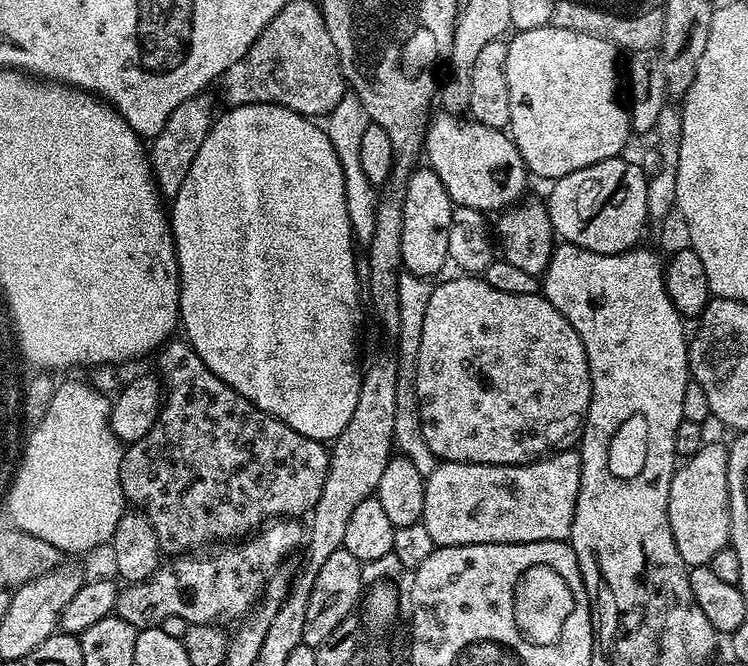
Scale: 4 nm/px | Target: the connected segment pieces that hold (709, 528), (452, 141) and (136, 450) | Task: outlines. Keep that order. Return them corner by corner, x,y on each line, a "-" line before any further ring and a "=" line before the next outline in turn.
705,443
698,454
687,457
677,467
670,482
668,521
685,565
707,566
718,550
729,547
732,515
728,509
728,448
725,445
=
445,110
437,111
429,119
422,149
427,167
442,178
453,205
477,208
485,214
499,213
525,195
524,187
530,181
528,167
507,131
477,122
467,124
464,120
=
169,339
158,352
158,376
166,389
158,418
145,436
124,448
120,467
124,499
147,516
154,526
154,534
158,534
161,549
168,554
188,554
211,545
208,544
211,540
236,542
257,531
265,522
311,513
326,482
329,449
319,440
298,434
286,422
267,416
215,376
187,339
176,339

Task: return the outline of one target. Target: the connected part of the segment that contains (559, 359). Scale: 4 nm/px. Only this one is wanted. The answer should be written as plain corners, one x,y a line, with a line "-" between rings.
456,274
453,280
444,280
433,287
430,302
426,302
426,318
422,322
422,334
416,359
416,389
420,399
420,421
426,446
436,455
437,461
462,462
463,464
531,464
553,453
571,449
579,441
584,430
584,418
588,415
592,397
592,379
586,350
578,330
542,294
506,294
506,290
494,290
476,274

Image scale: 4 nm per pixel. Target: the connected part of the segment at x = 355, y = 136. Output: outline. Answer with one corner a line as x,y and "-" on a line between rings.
345,94
342,102
338,102
338,106
334,106
334,110
329,112
326,117
326,131
334,146
334,154
338,154
338,162
342,166
342,174
344,175
346,214
352,223
355,239
364,246
367,246
374,234
374,218
376,217
376,201
378,199
377,185
372,184
370,178
366,178
366,173
362,170
362,134
366,131
369,122
368,107
355,94

